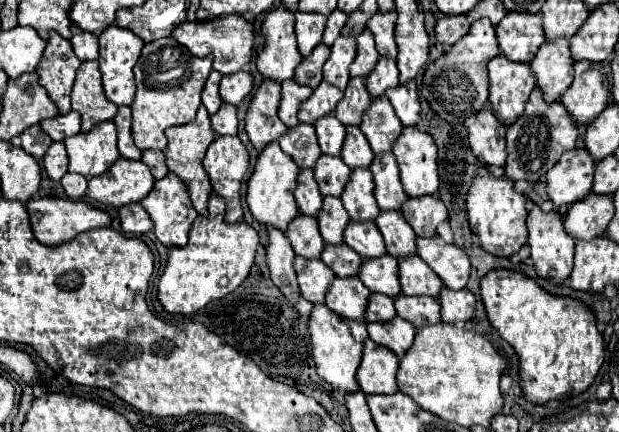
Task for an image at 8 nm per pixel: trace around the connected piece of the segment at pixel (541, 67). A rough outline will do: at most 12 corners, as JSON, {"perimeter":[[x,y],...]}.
{"perimeter":[[568,40],[542,44],[530,70],[546,102],[574,78]]}

